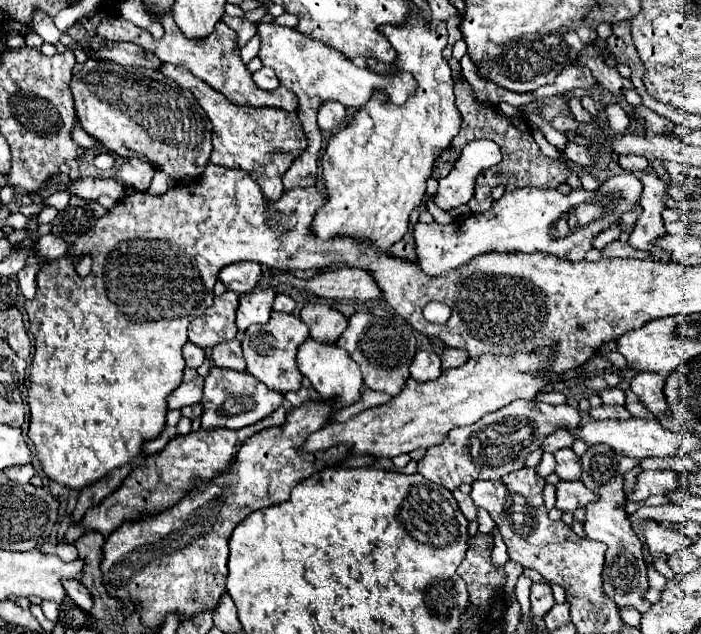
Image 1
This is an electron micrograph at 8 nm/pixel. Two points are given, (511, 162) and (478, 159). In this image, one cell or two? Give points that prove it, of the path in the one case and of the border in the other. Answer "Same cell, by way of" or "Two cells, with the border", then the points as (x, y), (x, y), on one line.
Two cells, with the border (452, 168), (468, 142), (481, 139), (496, 142), (501, 150), (502, 161), (493, 168), (488, 168), (484, 173), (481, 173), (476, 178), (475, 187)

